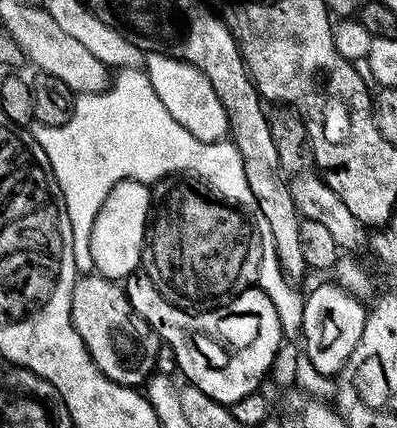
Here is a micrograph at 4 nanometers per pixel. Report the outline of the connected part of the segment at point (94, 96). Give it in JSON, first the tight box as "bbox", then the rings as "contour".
{"bbox":[34,69,255,256],"contour":[[[121,69],[117,74],[117,78],[115,75],[114,81],[107,88],[99,92],[81,93],[75,99],[72,115],[66,125],[37,125],[34,130],[38,144],[42,144],[54,168],[59,195],[66,202],[77,255],[87,256],[90,252],[90,232],[94,216],[98,216],[98,208],[102,208],[108,193],[125,180],[149,180],[155,174],[172,174],[175,170],[185,170],[188,174],[201,174],[202,177],[209,178],[224,193],[221,194],[223,201],[240,208],[255,207],[254,192],[250,190],[245,164],[235,142],[198,141],[170,115],[156,96],[143,69]]]}

